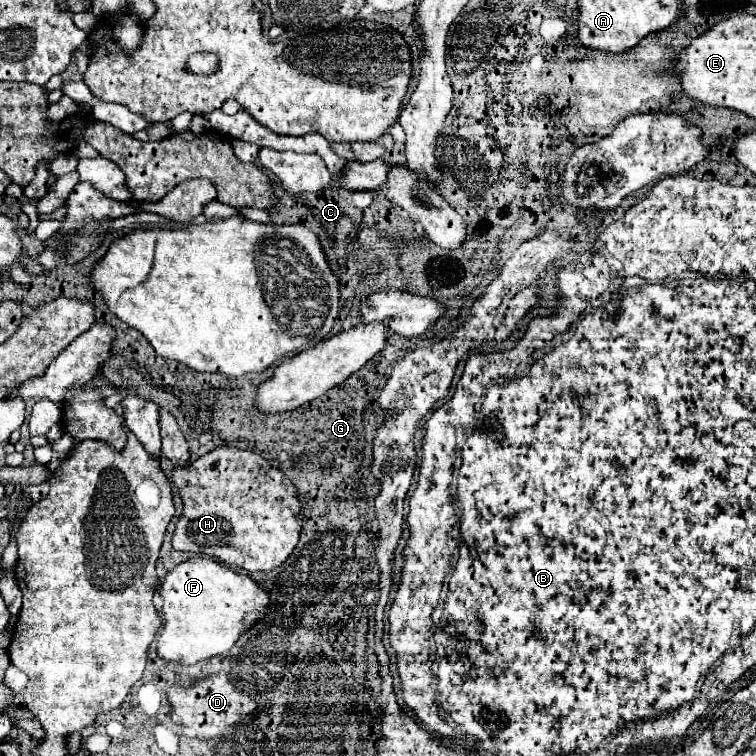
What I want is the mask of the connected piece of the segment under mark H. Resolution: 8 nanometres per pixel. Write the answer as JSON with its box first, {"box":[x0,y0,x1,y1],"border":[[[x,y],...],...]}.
{"box":[171,446,301,572],"border":[[[219,446],[195,462],[175,466],[171,482],[183,500],[183,514],[173,532],[173,548],[217,558],[249,572],[271,570],[287,560],[299,540],[301,502],[291,480],[263,456]]]}

